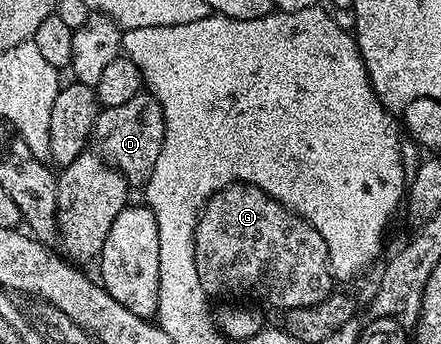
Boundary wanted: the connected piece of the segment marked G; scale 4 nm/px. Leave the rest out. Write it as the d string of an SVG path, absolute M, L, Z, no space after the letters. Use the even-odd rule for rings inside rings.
M226 185L199 210L195 262L197 279L211 299L256 297L286 311L320 305L333 292L325 239L310 222L256 185Z

